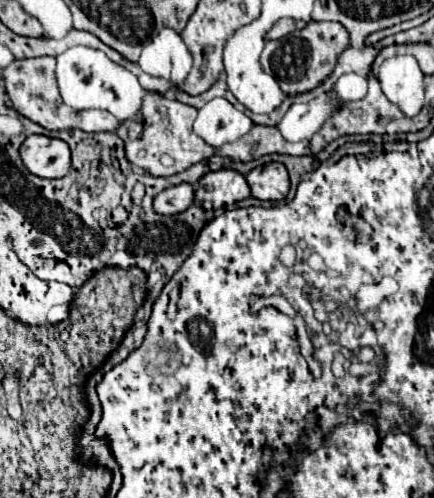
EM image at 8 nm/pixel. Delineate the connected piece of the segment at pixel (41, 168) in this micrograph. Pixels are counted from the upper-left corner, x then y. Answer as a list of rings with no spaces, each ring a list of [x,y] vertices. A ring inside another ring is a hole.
[[[45,135],[27,137],[21,145],[21,159],[33,175],[43,179],[59,179],[71,167],[69,145]]]

